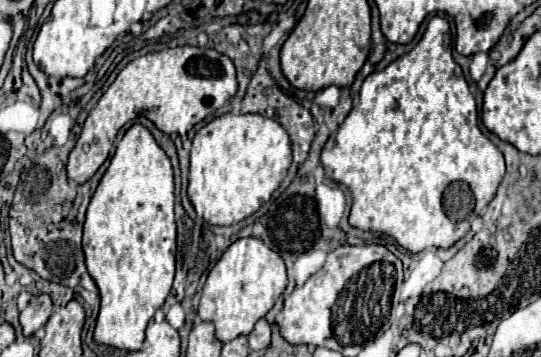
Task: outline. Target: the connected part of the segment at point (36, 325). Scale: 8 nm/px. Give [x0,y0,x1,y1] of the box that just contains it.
[19,294,53,336]

